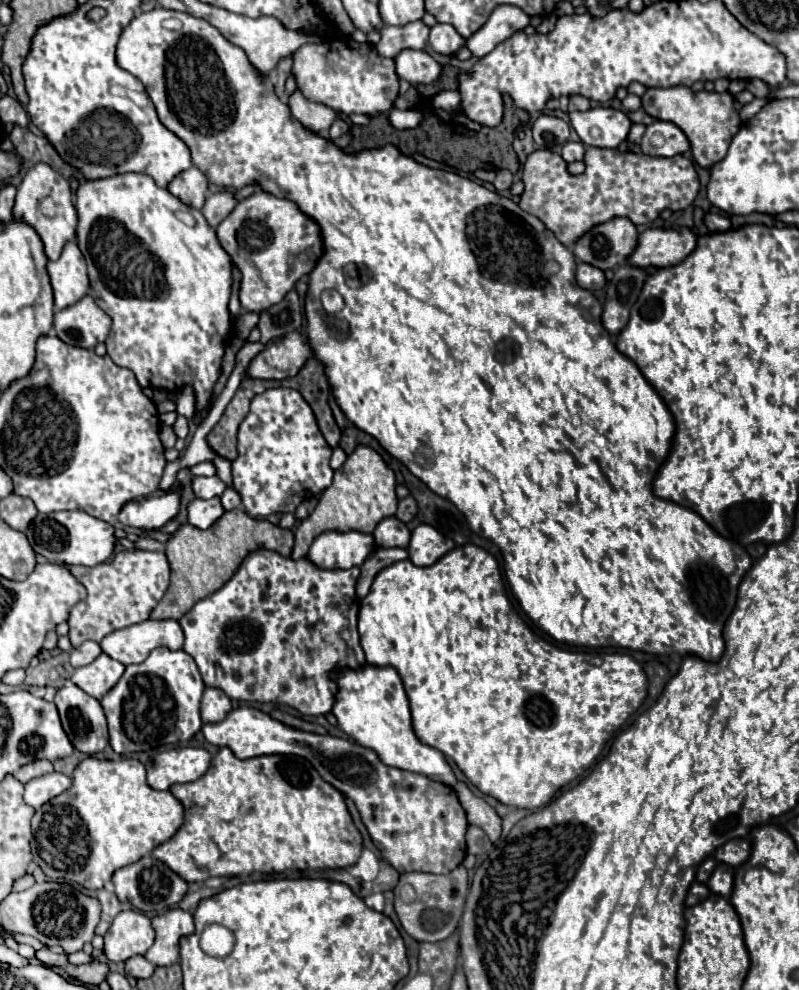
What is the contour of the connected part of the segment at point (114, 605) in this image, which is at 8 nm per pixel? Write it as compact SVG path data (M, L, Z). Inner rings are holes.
M121 551L111 561L95 567L69 567L73 575L85 585L87 599L79 601L69 615L69 639L73 647L83 641L101 641L115 629L129 627L149 619L153 607L161 601L169 585L169 563L165 553L157 551Z

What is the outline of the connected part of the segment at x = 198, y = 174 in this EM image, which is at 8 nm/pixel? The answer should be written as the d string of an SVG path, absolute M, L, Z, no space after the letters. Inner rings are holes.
M189 167L183 173L175 175L175 179L169 183L167 191L171 195L175 195L177 199L181 199L187 207L193 209L201 209L205 203L205 193L207 193L207 177L203 171L199 171L197 167Z

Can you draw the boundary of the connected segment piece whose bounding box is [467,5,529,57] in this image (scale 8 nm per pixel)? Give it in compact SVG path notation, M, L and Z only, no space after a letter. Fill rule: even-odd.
M497 5L487 23L467 39L467 47L475 57L485 57L499 43L509 39L515 31L529 25L529 15L525 15L515 5Z

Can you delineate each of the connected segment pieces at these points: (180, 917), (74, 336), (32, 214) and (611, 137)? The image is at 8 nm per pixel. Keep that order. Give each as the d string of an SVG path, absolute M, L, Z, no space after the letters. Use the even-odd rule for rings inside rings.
M179 907L169 909L167 913L153 917L153 929L155 943L145 953L145 959L149 959L153 965L169 967L179 961L179 939L195 931L193 915Z
M87 295L75 305L55 311L53 329L59 339L73 347L93 349L105 341L111 329L111 317Z
M37 163L33 169L29 169L17 189L17 199L13 207L13 217L17 221L23 221L39 233L39 239L43 241L43 249L49 261L57 261L61 255L61 249L67 241L75 239L75 227L77 227L77 211L73 205L73 193L69 187L69 181L49 167L47 163Z
M595 107L589 111L569 113L571 125L589 147L617 147L627 139L631 129L631 119L625 111L613 107Z

